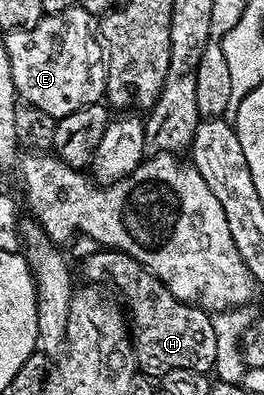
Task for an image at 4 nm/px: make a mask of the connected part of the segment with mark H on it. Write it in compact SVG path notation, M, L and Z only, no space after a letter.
M96 249L96 254L87 258L91 270L107 270L111 262L123 261L119 270L127 274L123 278L123 290L127 293L129 322L133 327L135 361L138 369L143 370L152 379L162 379L164 374L173 372L173 368L189 368L193 372L210 375L217 360L217 332L212 315L199 306L177 300L173 292L157 276L145 270L140 262L125 257L120 250Z

